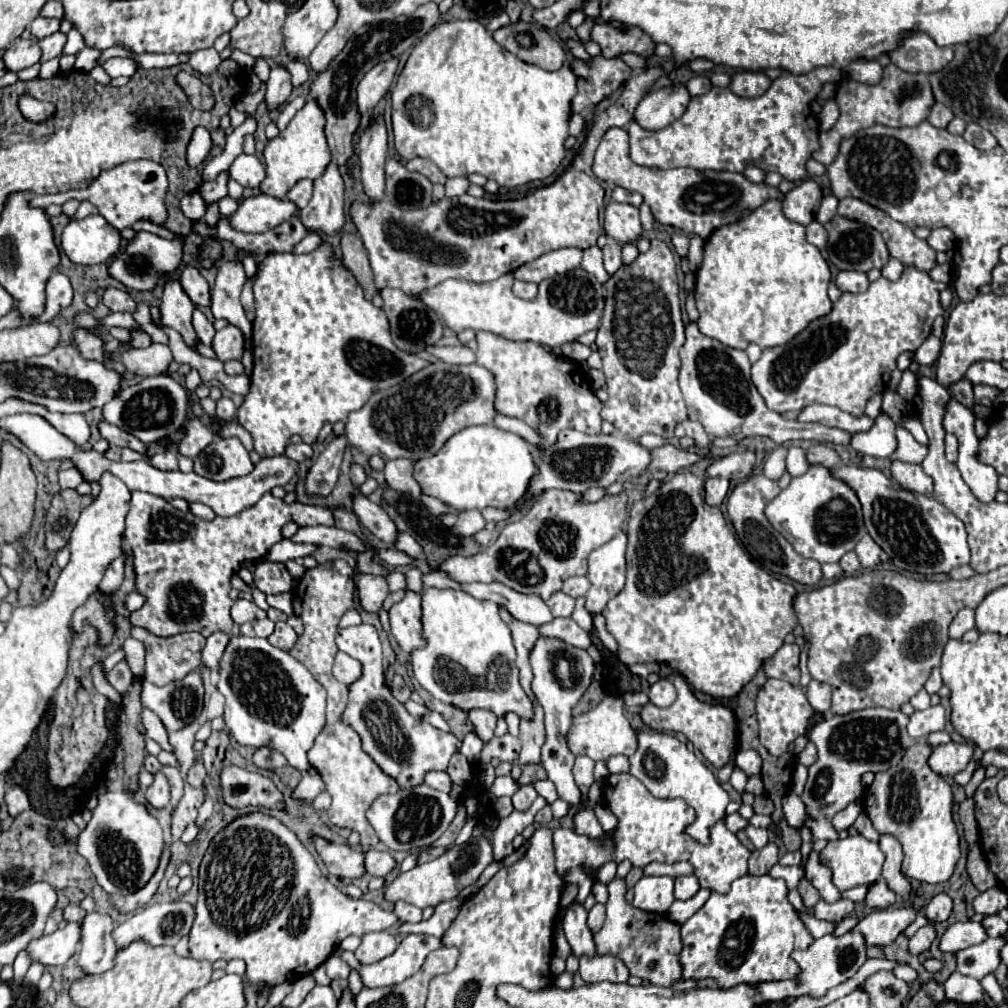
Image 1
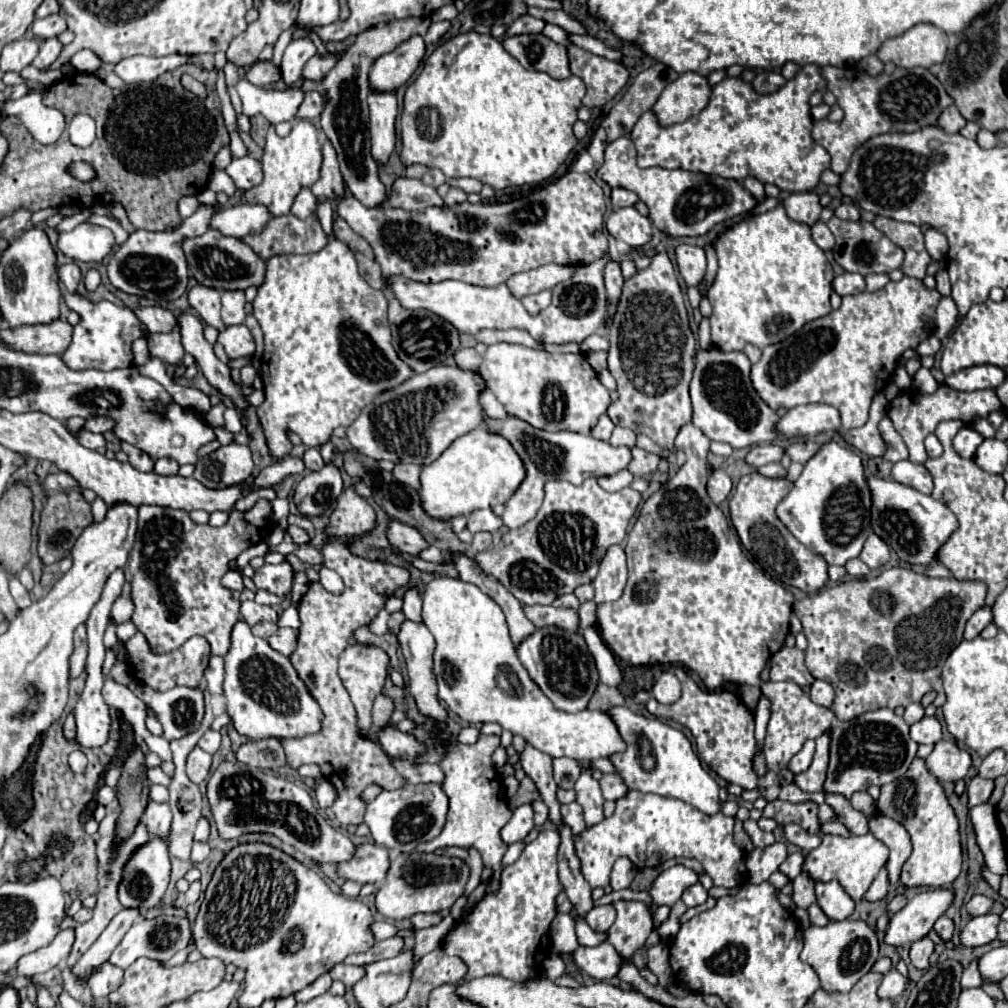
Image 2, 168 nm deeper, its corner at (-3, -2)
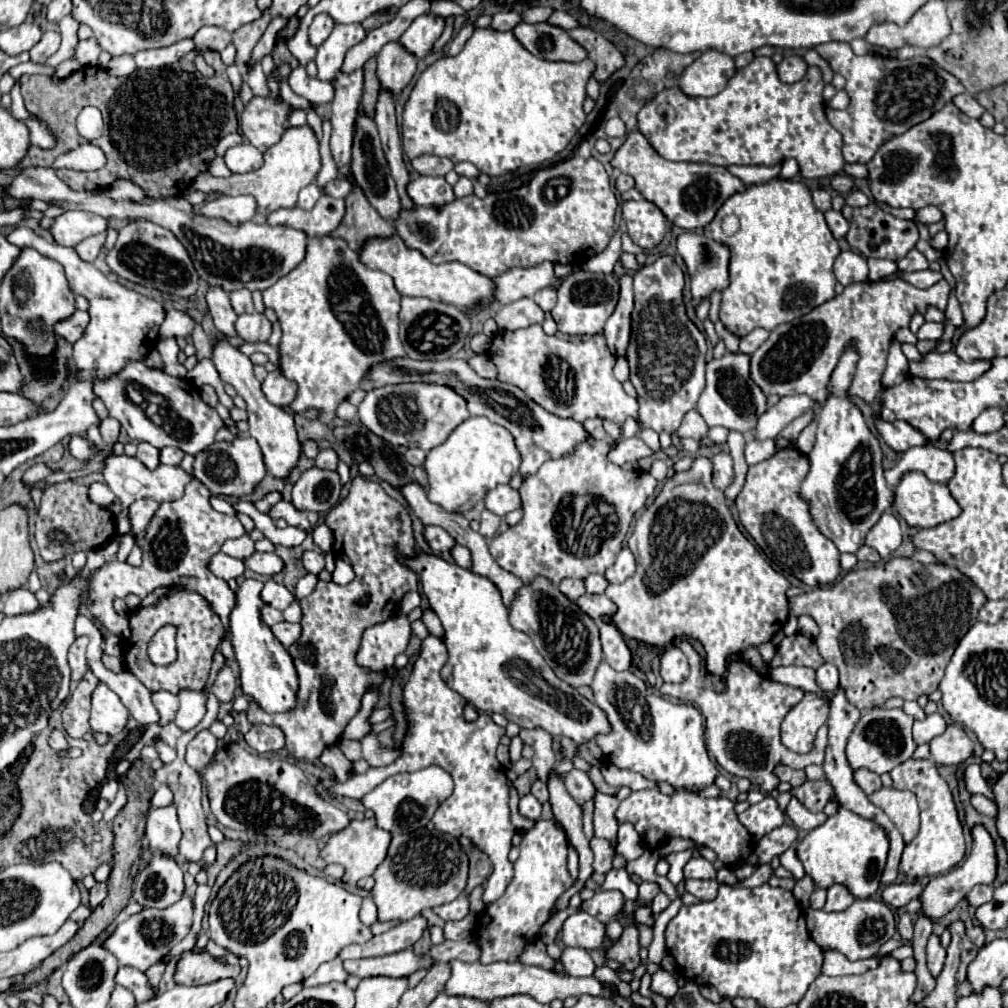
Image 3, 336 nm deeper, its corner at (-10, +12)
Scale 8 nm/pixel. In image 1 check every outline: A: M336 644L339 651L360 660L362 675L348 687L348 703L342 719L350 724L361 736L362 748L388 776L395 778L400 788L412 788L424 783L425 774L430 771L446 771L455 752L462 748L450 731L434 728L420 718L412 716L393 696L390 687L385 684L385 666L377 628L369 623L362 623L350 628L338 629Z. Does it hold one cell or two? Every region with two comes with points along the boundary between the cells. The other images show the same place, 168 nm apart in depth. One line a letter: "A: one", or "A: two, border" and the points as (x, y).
A: one

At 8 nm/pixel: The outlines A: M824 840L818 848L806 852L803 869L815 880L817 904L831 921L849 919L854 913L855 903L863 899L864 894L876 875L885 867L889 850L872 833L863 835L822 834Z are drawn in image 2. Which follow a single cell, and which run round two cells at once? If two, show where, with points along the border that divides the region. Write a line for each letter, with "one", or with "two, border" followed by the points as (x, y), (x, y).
A: two, border (815, 881), (828, 881), (834, 878), (855, 902)

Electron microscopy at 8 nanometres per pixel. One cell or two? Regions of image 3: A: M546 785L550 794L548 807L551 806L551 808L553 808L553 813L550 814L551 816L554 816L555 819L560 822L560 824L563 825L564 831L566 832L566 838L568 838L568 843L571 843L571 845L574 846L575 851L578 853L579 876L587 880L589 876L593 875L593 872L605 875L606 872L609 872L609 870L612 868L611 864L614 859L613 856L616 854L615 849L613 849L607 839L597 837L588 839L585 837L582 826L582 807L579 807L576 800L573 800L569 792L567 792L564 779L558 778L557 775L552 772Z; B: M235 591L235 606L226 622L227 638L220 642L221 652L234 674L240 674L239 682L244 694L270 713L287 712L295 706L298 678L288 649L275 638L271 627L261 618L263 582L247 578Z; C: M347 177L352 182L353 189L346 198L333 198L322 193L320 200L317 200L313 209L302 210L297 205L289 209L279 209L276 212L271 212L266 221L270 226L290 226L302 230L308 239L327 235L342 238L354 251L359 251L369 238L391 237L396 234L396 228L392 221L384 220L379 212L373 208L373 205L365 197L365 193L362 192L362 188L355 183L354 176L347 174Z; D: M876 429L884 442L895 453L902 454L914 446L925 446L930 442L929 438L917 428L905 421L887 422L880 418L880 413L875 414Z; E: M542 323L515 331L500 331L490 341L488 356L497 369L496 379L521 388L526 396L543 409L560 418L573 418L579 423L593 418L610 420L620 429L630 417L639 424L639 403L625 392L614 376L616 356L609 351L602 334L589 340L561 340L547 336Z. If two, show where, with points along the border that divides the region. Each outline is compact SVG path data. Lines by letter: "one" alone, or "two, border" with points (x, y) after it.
A: two, border (590, 839), (589, 846), (593, 855), (591, 866), (594, 871)
B: two, border (228, 637), (232, 644), (240, 673)
C: two, border (344, 199), (345, 213), (330, 234)
D: one
E: one

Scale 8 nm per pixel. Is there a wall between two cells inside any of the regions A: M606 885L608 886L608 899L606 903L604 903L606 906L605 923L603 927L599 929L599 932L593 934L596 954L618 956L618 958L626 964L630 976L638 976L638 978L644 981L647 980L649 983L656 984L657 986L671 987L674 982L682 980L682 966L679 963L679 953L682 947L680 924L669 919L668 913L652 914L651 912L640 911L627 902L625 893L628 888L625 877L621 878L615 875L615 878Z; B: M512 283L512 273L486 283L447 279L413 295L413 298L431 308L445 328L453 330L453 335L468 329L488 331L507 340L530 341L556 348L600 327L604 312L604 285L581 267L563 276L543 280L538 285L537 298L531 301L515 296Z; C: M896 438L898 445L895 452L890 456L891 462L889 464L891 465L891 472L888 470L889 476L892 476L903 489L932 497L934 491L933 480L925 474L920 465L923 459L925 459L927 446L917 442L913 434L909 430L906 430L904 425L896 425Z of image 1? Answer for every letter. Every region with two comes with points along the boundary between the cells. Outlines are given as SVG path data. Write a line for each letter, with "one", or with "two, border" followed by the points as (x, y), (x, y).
A: one
B: one
C: two, border (891, 461), (899, 459), (919, 464)

